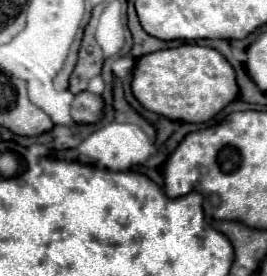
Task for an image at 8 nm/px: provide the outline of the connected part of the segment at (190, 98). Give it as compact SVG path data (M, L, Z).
M193 43L139 57L131 87L135 99L145 109L185 123L207 123L239 95L235 71L227 59L217 49Z

